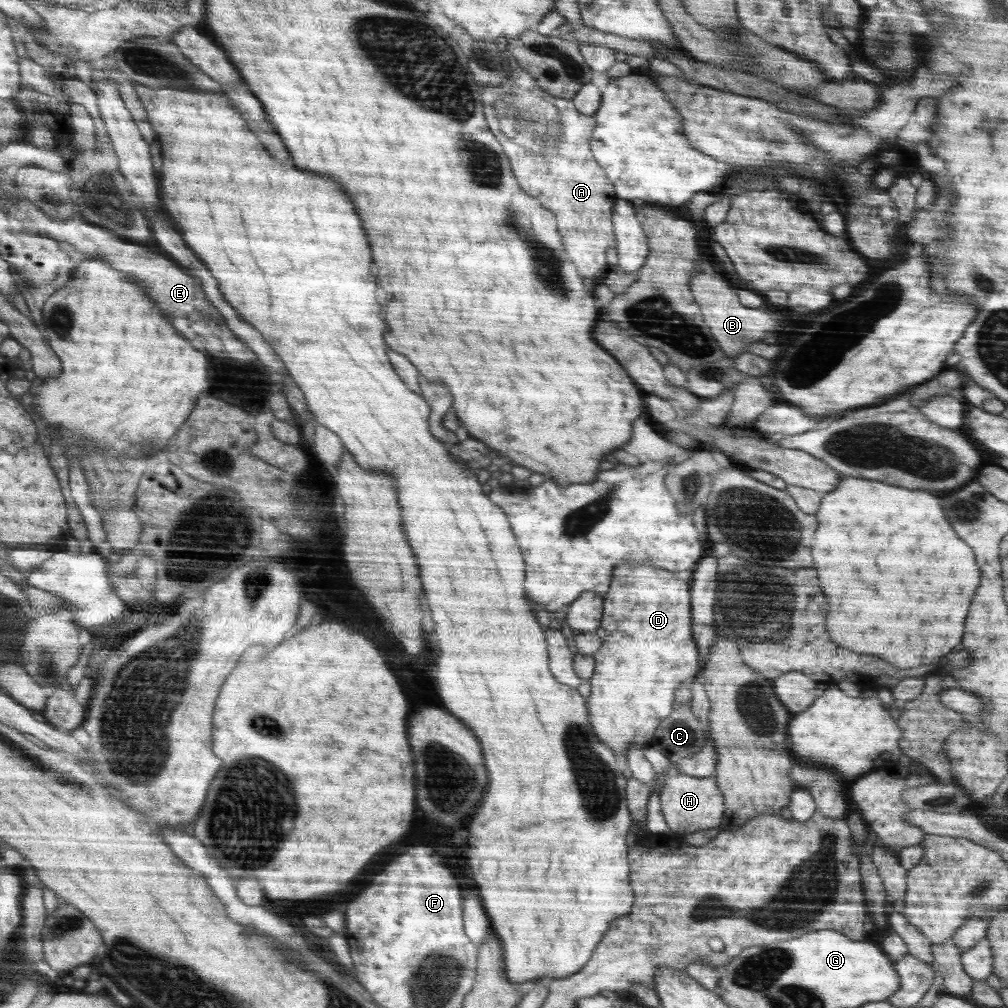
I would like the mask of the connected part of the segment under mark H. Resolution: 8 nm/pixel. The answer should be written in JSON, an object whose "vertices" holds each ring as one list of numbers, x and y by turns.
{"vertices":[[676,773,670,776,662,790,660,800,663,816,667,825,670,826,672,834,676,838,682,838,687,834,700,832,709,829,716,829,722,820,722,812,725,811,726,801,718,782,712,777,694,777,684,773]]}

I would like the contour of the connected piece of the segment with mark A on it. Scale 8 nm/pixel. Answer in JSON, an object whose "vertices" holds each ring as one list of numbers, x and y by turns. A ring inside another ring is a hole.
{"vertices":[[516,70,502,86,484,86,484,108,488,108,488,126,495,136,504,140,504,152,512,156,512,168,516,168,516,180,524,184,524,192,532,192,544,208,552,208,552,212,556,212,560,232,564,232,564,244,568,244,568,256,572,256,576,268,580,268,580,276,588,276,588,282,601,281,603,277,600,274,606,272,606,250,616,242,610,216,616,194,612,182,604,176,590,152,590,140,598,122,594,117,581,113,572,99,552,96,540,88,535,77,522,70]]}

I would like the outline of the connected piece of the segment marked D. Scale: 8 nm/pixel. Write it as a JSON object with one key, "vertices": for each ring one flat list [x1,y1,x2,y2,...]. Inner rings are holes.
{"vertices":[[622,563,614,570,611,588,603,598,602,626,595,631,601,646,592,654,596,666,589,678,591,693,587,706,591,710,591,724,596,736,616,754,626,756,632,746,643,747,654,743,654,731,672,712,680,682,696,676,698,672,700,664,698,648,693,640,690,593,691,586,682,584,676,572,666,572,654,564]]}

